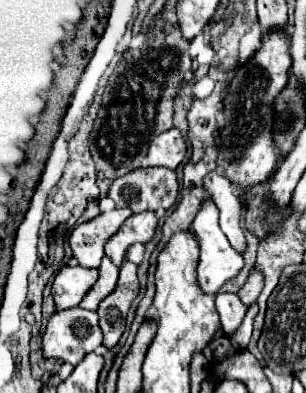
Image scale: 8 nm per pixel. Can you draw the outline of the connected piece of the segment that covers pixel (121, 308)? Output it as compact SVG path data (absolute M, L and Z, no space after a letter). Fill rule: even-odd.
M124 261L120 265L118 275L118 287L100 303L98 317L100 327L104 333L104 345L114 347L126 327L126 313L130 309L130 303L138 295L138 277L136 277L136 265L130 261Z

